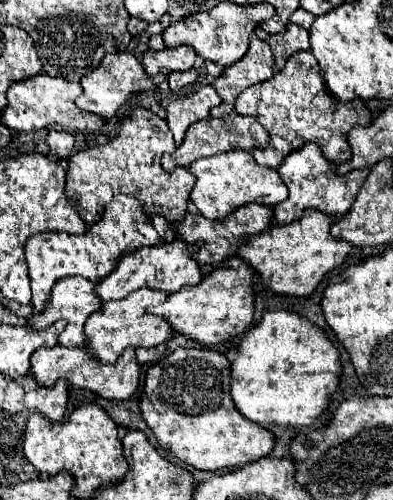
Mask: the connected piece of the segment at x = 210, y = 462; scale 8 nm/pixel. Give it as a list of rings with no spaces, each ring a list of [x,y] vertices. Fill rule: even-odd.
[[[175,349],[161,363],[149,367],[145,377],[145,389],[139,397],[139,409],[145,423],[157,437],[161,449],[171,451],[183,463],[201,471],[219,471],[225,467],[243,467],[251,461],[267,457],[275,445],[273,433],[257,423],[247,423],[237,415],[233,401],[229,399],[229,361],[223,353],[211,349]]]

